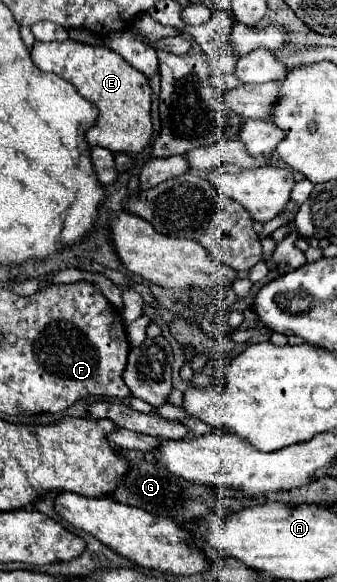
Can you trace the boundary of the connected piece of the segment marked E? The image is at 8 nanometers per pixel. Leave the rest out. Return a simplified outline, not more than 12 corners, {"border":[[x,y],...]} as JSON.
{"border":[[35,42],[39,70],[99,108],[91,146],[143,152],[151,86],[117,52]]}

